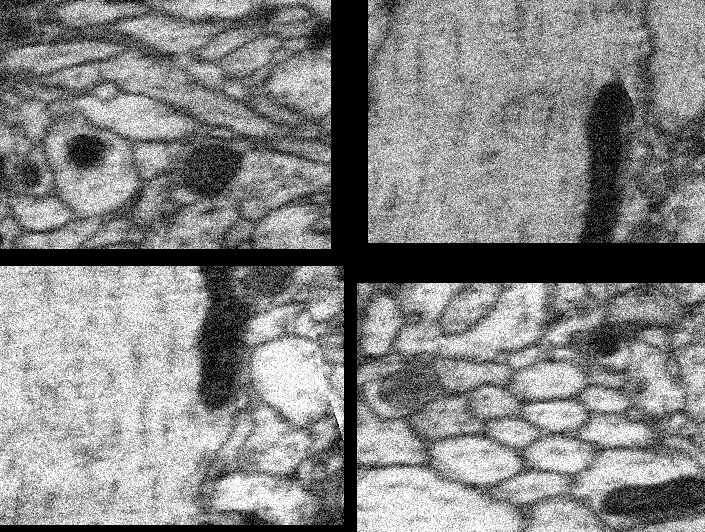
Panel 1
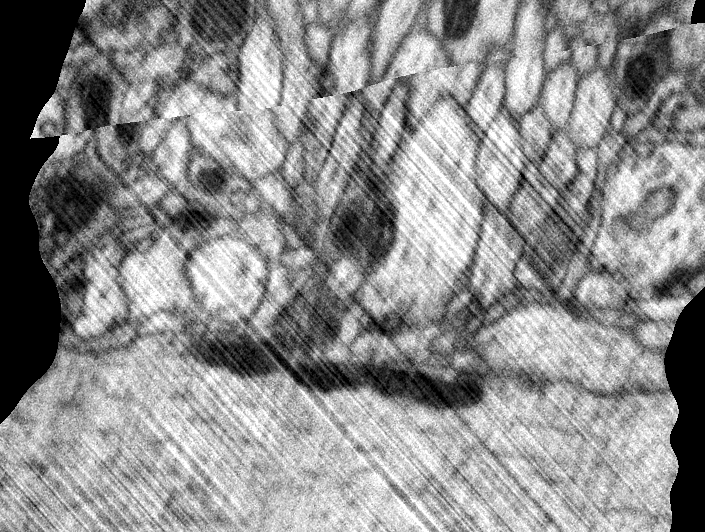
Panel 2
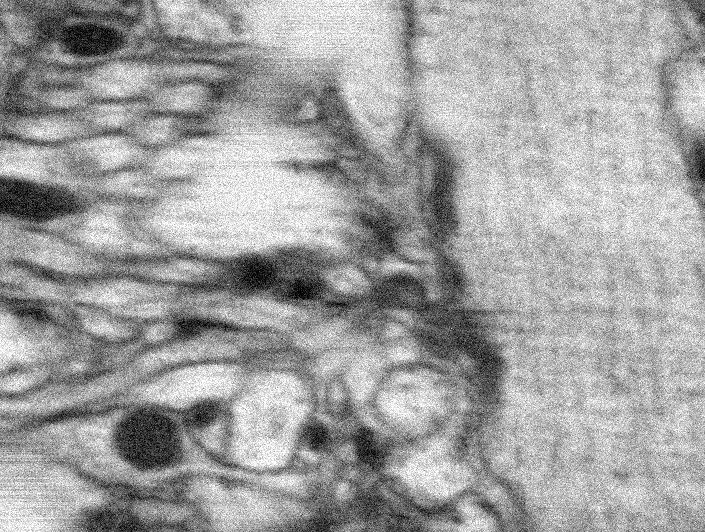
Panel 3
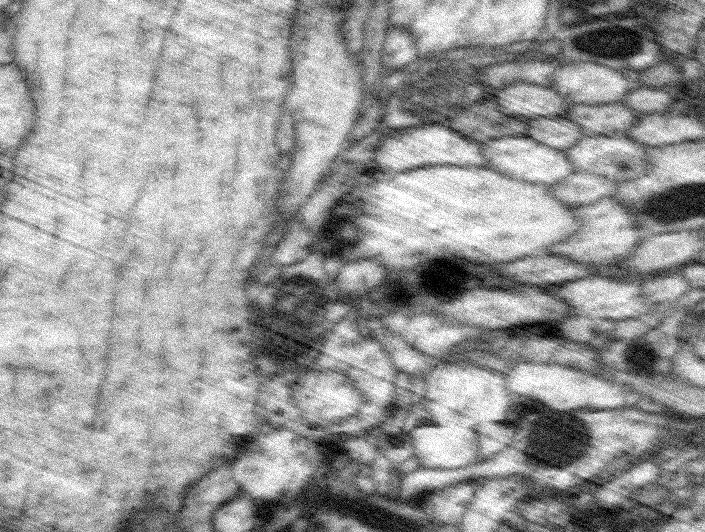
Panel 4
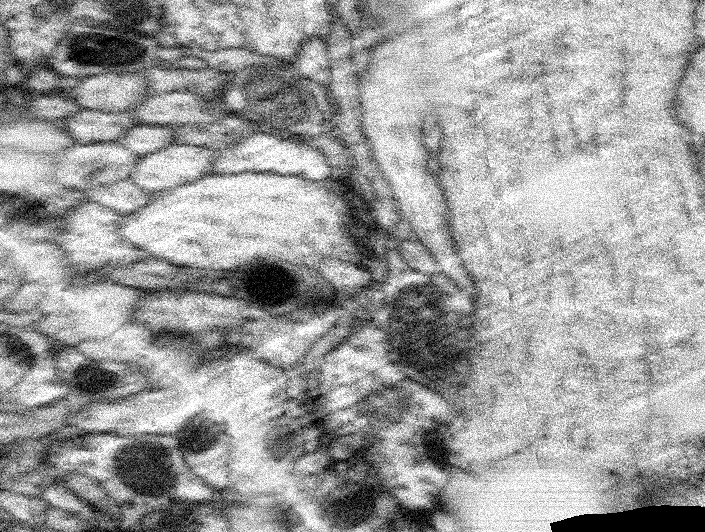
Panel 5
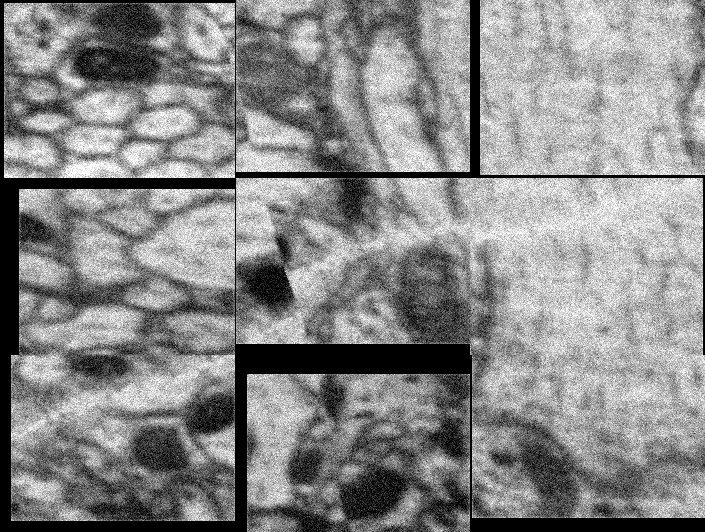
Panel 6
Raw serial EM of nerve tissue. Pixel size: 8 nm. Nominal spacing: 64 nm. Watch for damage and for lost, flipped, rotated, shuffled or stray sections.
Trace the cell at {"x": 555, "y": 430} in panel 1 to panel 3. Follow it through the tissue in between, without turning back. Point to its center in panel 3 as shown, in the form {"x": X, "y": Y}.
{"x": 104, "y": 117}

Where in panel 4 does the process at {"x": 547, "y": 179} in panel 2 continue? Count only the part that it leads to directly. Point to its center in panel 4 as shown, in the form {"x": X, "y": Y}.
{"x": 517, "y": 101}

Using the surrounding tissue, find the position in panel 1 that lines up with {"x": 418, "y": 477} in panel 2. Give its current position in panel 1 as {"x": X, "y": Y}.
{"x": 516, "y": 129}

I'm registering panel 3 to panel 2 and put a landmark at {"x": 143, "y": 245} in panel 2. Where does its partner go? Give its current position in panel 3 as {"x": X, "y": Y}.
{"x": 401, "y": 491}

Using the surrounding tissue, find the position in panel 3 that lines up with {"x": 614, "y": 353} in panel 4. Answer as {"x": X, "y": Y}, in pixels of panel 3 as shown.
{"x": 124, "y": 354}

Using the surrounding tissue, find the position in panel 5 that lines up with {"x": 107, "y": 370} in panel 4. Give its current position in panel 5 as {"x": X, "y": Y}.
{"x": 601, "y": 345}

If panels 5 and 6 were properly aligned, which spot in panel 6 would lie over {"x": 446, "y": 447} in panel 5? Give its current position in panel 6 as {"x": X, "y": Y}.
{"x": 465, "y": 438}

